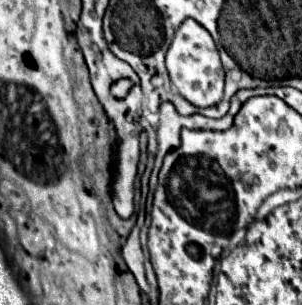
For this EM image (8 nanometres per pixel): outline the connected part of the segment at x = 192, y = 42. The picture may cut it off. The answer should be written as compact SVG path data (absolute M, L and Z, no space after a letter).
M185 19L167 51L167 71L175 89L195 107L211 107L223 99L223 67L211 33L195 19Z

